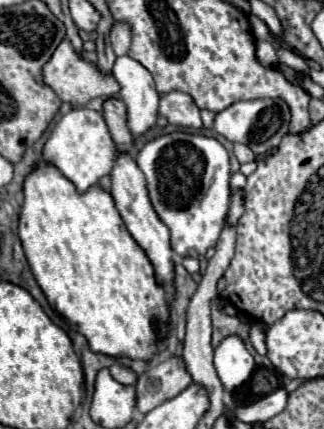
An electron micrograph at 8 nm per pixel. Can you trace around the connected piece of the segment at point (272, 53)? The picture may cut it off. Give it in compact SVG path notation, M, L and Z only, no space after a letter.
M269 42L256 43L256 57L264 66L272 66L278 62L276 50Z

